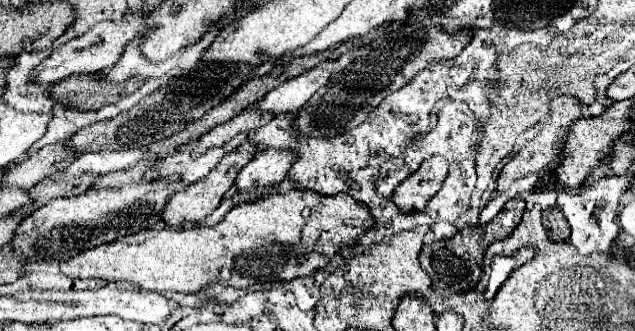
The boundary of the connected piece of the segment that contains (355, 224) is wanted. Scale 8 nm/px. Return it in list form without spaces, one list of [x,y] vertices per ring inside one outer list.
[[[286,191],[286,193],[272,193],[272,195],[262,195],[260,199],[256,201],[250,201],[250,203],[240,203],[236,205],[234,209],[230,209],[226,213],[226,217],[212,225],[212,227],[190,227],[190,229],[150,229],[150,231],[140,231],[136,235],[126,235],[124,239],[116,239],[116,243],[108,243],[108,245],[102,245],[102,247],[94,247],[94,249],[88,249],[68,261],[62,261],[60,263],[60,271],[72,279],[80,277],[80,279],[104,279],[104,281],[132,281],[136,285],[140,285],[142,289],[148,289],[148,291],[178,291],[178,293],[198,293],[204,285],[208,283],[220,283],[224,287],[236,287],[236,289],[246,289],[254,283],[264,283],[264,281],[290,281],[290,279],[296,279],[296,277],[302,277],[302,275],[310,275],[314,273],[316,269],[322,269],[336,253],[338,249],[342,247],[348,247],[348,245],[354,245],[354,239],[358,235],[362,235],[364,231],[368,231],[372,227],[372,215],[368,213],[368,207],[364,207],[362,203],[354,201],[352,197],[348,195],[336,195],[336,197],[322,197],[322,195],[316,195],[312,191]]]

